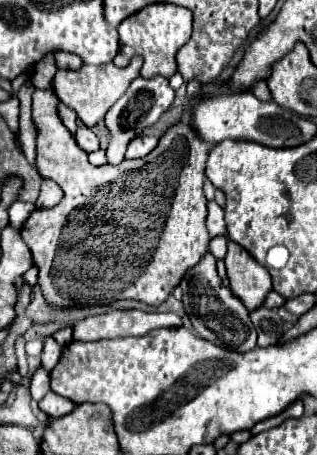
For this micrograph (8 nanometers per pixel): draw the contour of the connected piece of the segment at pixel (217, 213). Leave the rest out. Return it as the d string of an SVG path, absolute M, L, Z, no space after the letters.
M210 200L208 202L208 220L206 220L206 226L208 226L208 232L212 236L218 236L218 234L226 234L226 222L224 222L224 208L218 206L216 200Z

